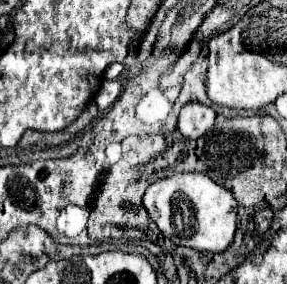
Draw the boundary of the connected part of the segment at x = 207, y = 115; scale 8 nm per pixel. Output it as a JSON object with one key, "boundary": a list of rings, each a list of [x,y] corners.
{"boundary":[[[186,103],[178,115],[178,129],[188,139],[202,137],[214,125],[216,113],[210,105]]]}

